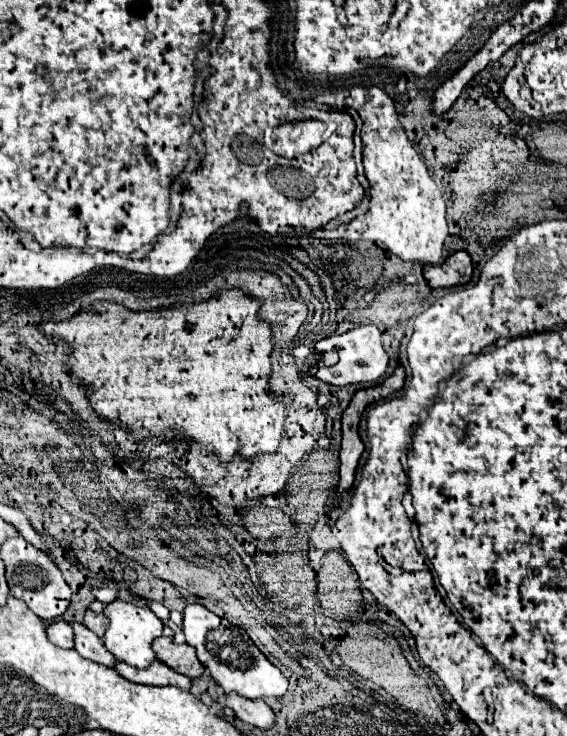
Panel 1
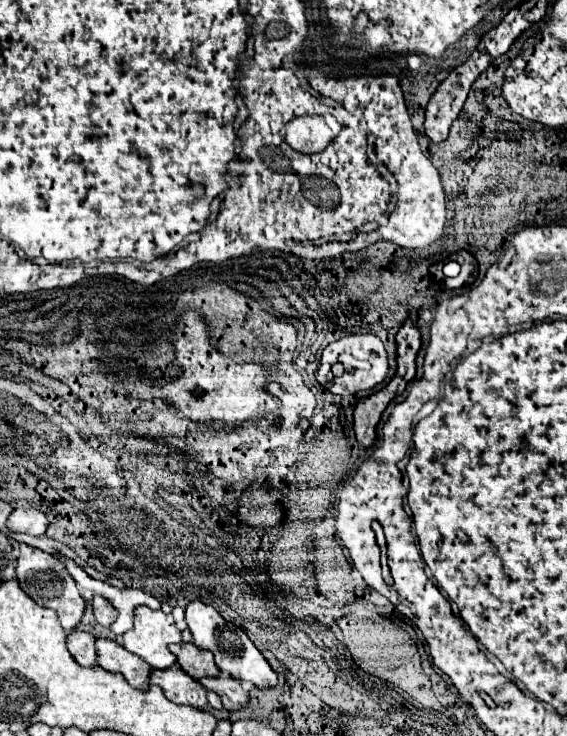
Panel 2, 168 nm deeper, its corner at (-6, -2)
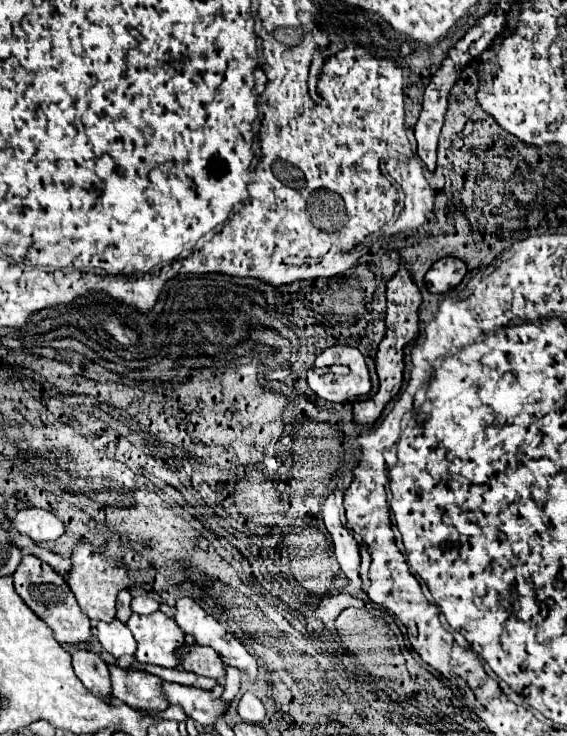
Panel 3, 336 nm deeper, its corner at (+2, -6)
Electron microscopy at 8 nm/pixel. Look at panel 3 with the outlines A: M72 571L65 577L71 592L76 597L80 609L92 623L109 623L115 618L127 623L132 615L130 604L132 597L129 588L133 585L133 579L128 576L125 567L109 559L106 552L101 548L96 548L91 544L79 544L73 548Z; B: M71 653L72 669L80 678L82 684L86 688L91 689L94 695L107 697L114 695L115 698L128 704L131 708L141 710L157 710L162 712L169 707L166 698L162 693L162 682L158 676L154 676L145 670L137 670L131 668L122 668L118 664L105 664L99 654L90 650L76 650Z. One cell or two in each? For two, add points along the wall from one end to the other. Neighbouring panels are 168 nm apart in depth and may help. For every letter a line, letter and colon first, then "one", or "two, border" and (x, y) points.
A: two, border (128, 589), (123, 588), (115, 598), (115, 617)
B: two, border (107, 665), (109, 680), (111, 694)

